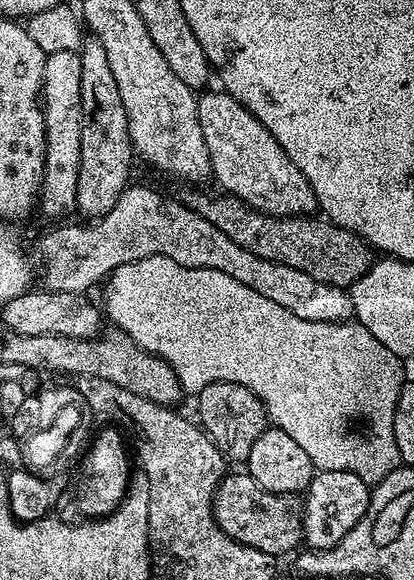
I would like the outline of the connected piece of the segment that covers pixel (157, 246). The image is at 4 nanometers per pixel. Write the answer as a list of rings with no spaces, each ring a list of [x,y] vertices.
[[[134,183],[132,186],[123,190],[123,194],[119,194],[119,202],[115,202],[115,206],[111,206],[111,210],[107,210],[107,214],[103,214],[98,220],[92,222],[80,222],[81,224],[65,224],[62,228],[53,228],[41,240],[41,274],[39,270],[39,284],[46,292],[66,292],[67,294],[88,293],[88,288],[93,288],[102,283],[109,275],[119,266],[127,266],[131,262],[139,262],[143,258],[151,258],[152,256],[166,256],[171,258],[171,262],[179,262],[179,266],[187,266],[188,268],[206,268],[207,270],[223,270],[223,274],[231,274],[231,278],[235,278],[235,282],[243,282],[243,286],[251,286],[251,290],[255,290],[255,294],[263,294],[263,298],[271,298],[271,302],[279,302],[279,306],[283,306],[287,310],[291,310],[291,314],[295,314],[299,318],[307,318],[311,322],[345,322],[353,316],[353,303],[349,297],[348,291],[343,288],[336,288],[330,284],[323,282],[315,282],[315,278],[311,278],[311,274],[303,274],[303,270],[295,270],[295,266],[283,266],[279,262],[271,262],[267,258],[259,258],[259,254],[251,254],[251,250],[243,250],[243,246],[238,246],[236,242],[231,242],[231,238],[227,238],[227,234],[223,234],[223,230],[218,230],[216,226],[211,226],[211,222],[207,222],[207,218],[203,218],[195,210],[188,208],[180,199],[172,200],[169,196],[164,196],[161,192],[156,192],[153,188],[144,188],[143,185]]]

